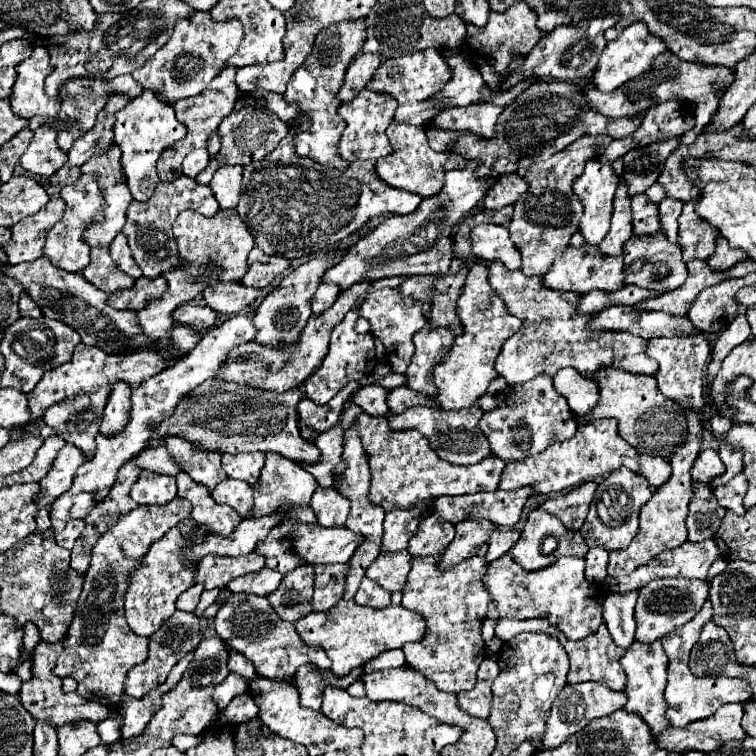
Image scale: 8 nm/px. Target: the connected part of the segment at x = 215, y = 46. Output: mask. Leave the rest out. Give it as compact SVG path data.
M198 11L190 19L178 19L174 35L158 51L152 55L132 77L144 87L154 91L164 103L176 103L184 97L194 97L206 89L206 85L226 67L226 61L236 53L242 41L242 23L238 19L230 19L224 23L216 23L208 13Z

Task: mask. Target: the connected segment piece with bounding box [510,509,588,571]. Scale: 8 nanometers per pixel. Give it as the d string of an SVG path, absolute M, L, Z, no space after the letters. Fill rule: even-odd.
M534 509L534 511L530 511L528 521L526 521L522 533L520 533L520 539L512 547L510 553L514 555L518 565L524 567L526 571L538 571L538 569L548 567L550 563L554 563L558 557L564 557L564 555L584 557L588 553L588 547L586 547L582 535L578 531L566 529L564 523L556 515L550 515L542 509Z

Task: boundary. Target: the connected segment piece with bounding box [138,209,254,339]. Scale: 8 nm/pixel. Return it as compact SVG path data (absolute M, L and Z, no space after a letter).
M220 209L214 217L204 217L194 211L182 211L174 221L172 231L178 245L178 255L182 255L182 267L166 271L164 277L168 279L168 291L160 299L150 301L148 307L138 311L138 321L142 325L142 331L146 337L152 339L162 339L174 327L172 311L182 303L194 301L204 291L204 287L218 281L242 279L242 275L246 275L248 253L254 247L254 237L242 223L236 209Z

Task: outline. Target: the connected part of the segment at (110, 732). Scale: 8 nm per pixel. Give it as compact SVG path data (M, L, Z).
M110 707L108 719L104 719L102 723L98 723L98 733L100 733L102 743L114 743L114 741L120 741L120 739L122 739L120 727L122 727L122 719L120 719L120 715L118 715L118 709Z

